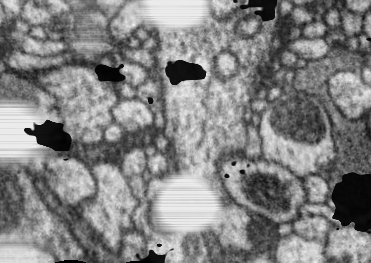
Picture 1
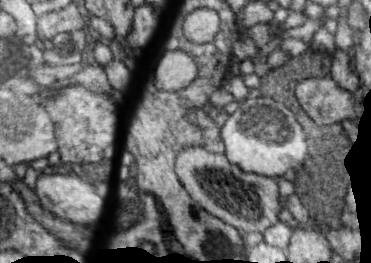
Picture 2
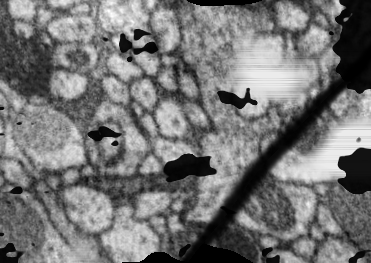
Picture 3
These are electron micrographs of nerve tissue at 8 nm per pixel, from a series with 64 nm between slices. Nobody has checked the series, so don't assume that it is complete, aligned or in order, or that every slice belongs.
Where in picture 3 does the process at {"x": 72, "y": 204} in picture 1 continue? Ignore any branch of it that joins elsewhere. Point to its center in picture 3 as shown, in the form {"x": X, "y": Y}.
{"x": 91, "y": 209}

